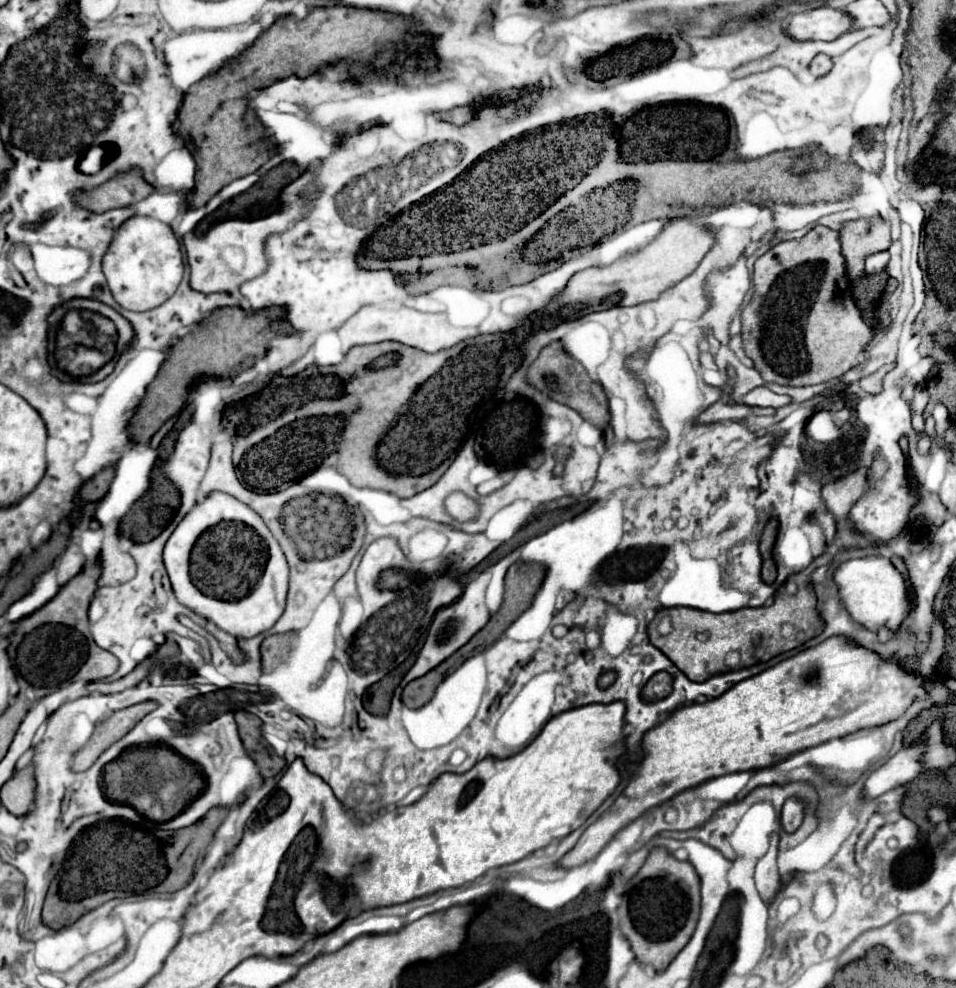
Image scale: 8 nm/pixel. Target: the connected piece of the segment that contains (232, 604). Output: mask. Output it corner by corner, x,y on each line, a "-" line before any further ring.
211,492
201,504
195,504
195,506
191,508
191,512
179,522
179,526
175,528
175,532
173,532
171,538
167,540
165,552
163,552
163,562
165,562
165,568
167,568
167,572
169,572
169,578
171,578
171,584
173,584
173,590
175,590
177,600
179,600
183,606
191,608
193,612
201,614
203,618
213,620
219,628
223,628
225,632
229,632
229,634
235,636
235,638
251,638
251,636
257,636
257,634
269,630
269,628
281,618
281,614
283,614
283,610
285,610
289,566
287,566
287,560
285,560
285,554
283,554
279,542
273,538
271,530
265,526
263,518
261,518
253,508
245,506
241,500
237,500
237,498
233,498
233,496
225,494
225,492

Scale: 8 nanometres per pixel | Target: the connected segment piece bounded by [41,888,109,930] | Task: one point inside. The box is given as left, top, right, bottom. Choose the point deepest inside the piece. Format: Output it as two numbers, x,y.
57,912

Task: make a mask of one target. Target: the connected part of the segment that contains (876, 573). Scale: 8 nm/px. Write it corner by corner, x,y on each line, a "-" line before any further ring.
865,556
847,560
835,568
831,580
837,586
839,600
845,604
845,610
857,624
867,630
877,632
881,626
885,626
887,630
897,632
913,608
903,574
887,556

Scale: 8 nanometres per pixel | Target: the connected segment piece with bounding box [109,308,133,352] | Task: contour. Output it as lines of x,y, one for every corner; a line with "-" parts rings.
109,308
109,318
113,318
113,324
117,326
117,336
119,336
119,352
121,350
125,350
127,348
127,344
129,344
129,340
133,338
133,330
131,330
131,324
119,314
119,312
115,312
113,308

